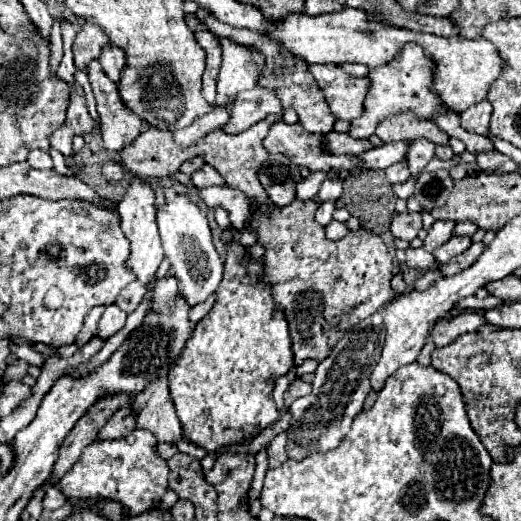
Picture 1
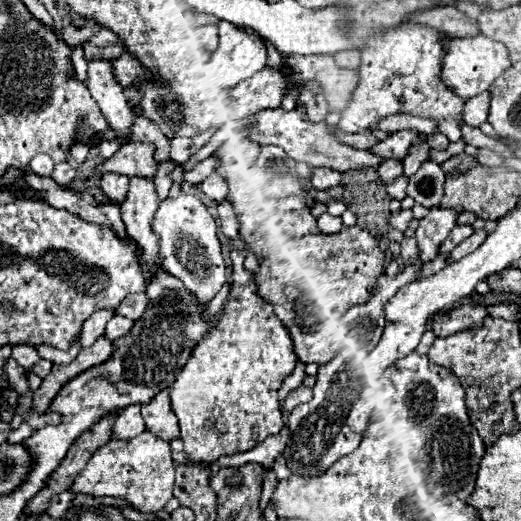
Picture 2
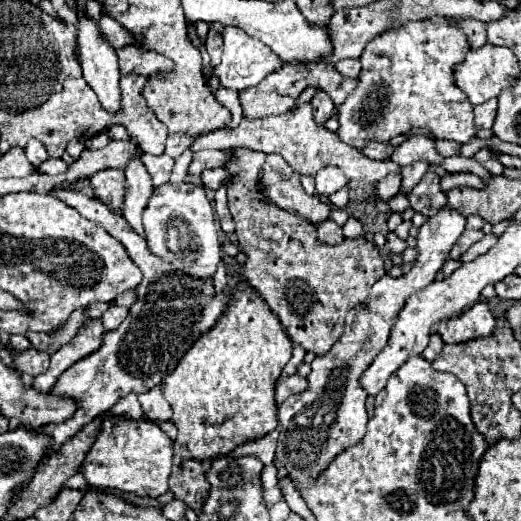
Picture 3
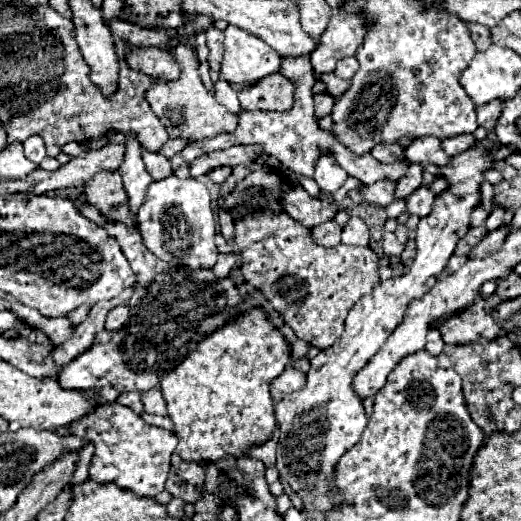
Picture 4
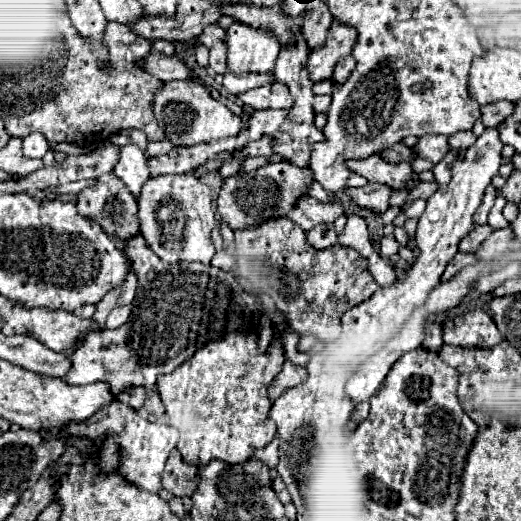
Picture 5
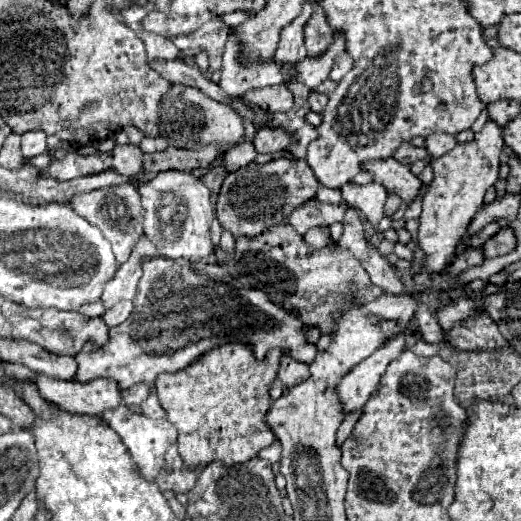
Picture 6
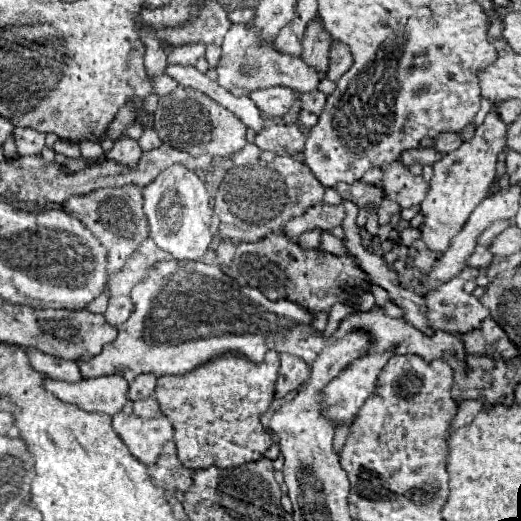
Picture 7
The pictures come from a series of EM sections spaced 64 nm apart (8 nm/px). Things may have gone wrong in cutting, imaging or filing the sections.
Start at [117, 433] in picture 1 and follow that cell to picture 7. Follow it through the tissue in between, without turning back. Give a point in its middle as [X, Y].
[144, 387]

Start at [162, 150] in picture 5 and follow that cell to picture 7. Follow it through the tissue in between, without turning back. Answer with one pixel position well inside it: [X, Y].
[149, 140]

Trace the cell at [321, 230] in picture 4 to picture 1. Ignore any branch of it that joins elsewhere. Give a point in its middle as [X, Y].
[336, 231]

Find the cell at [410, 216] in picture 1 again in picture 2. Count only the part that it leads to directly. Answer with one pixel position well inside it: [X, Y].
[401, 220]

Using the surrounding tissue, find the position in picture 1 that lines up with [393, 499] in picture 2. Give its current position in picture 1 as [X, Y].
[388, 492]

